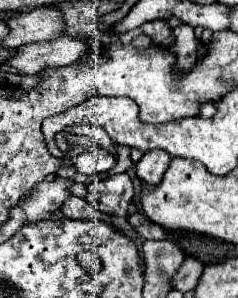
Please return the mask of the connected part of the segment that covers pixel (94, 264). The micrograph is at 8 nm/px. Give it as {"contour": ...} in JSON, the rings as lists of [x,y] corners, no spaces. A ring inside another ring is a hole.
{"contour":[[[84,252],[82,256],[80,256],[80,264],[92,274],[98,274],[100,272],[100,260],[94,256],[94,254],[88,254],[88,252]]]}

